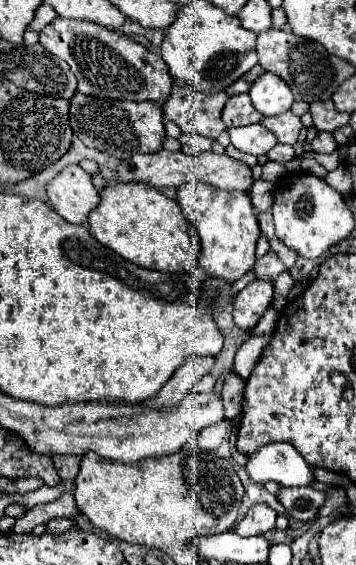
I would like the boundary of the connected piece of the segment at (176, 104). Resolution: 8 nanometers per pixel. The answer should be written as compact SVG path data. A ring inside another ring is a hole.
M172 85L170 97L162 103L164 117L174 121L184 135L202 135L216 139L226 127L220 119L222 107L228 95L220 93L198 93L190 85Z

